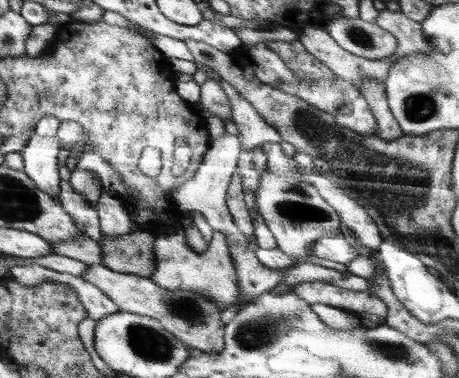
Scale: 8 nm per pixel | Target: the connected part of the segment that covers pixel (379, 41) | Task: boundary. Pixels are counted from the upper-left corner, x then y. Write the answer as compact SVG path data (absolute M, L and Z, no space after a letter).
M359 17L331 19L325 29L343 50L369 60L389 58L398 46L395 36L387 30Z

